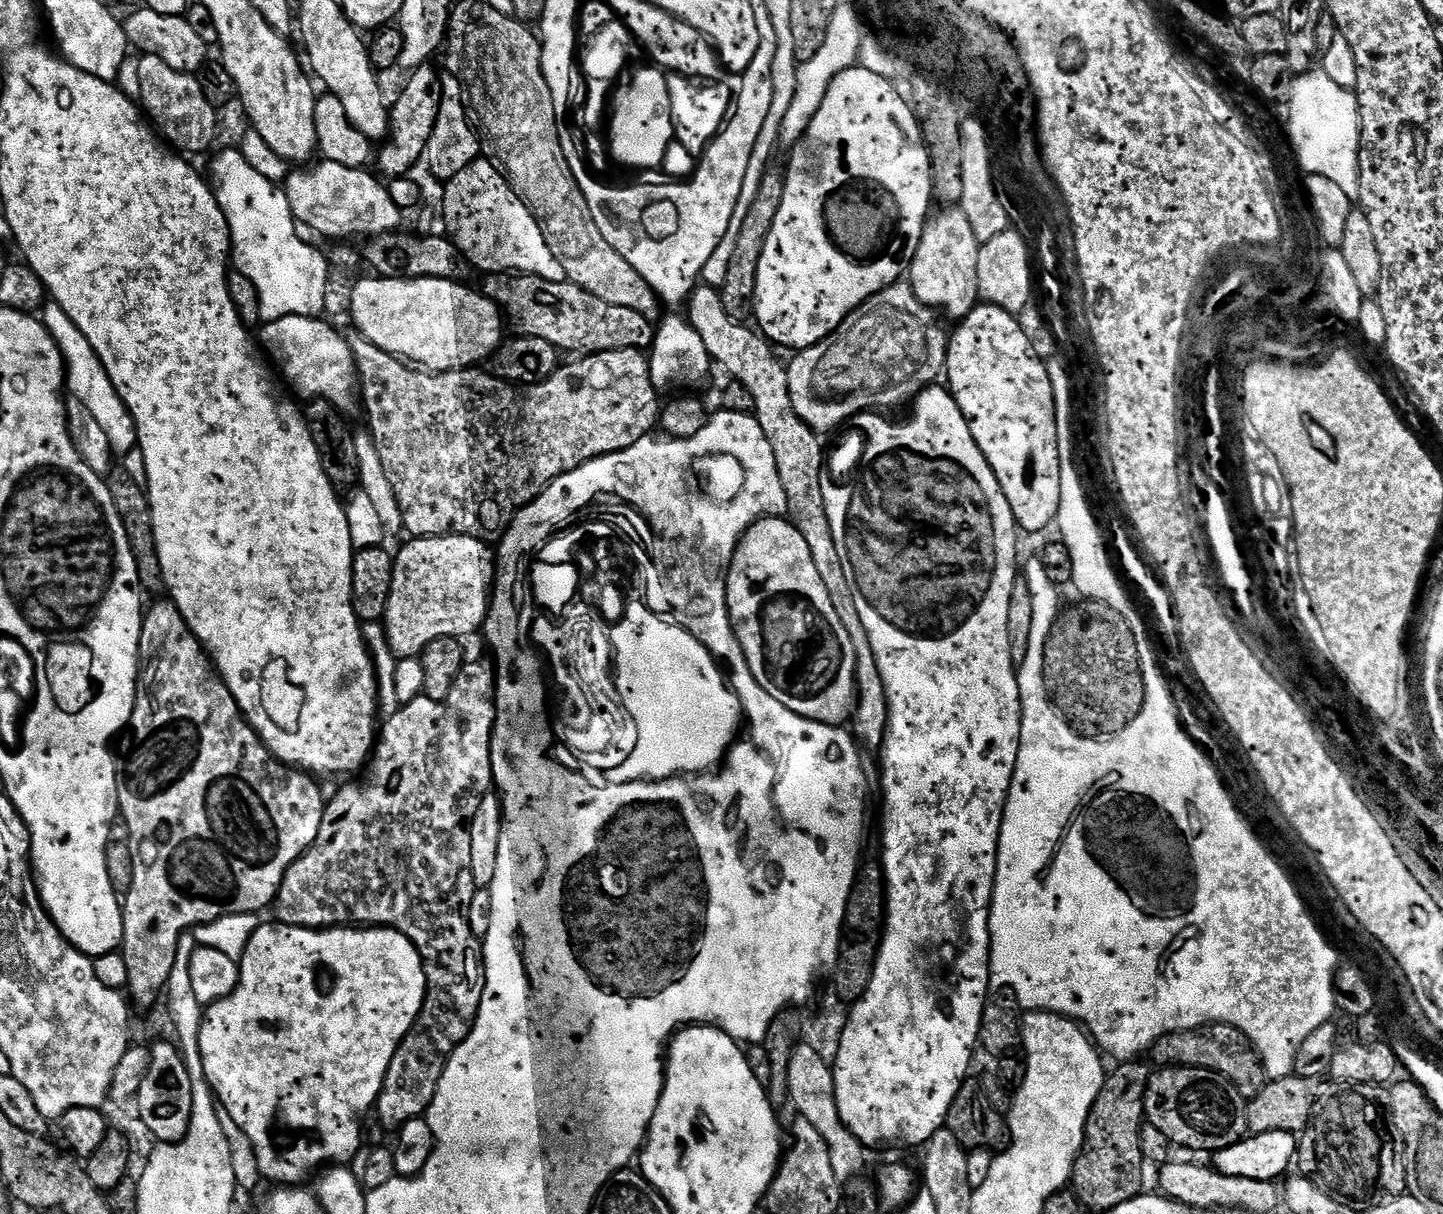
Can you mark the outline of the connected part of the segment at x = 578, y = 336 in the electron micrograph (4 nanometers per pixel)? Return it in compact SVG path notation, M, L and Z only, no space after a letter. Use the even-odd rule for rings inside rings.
M488 274L483 279L484 295L496 301L517 333L546 338L561 353L591 354L623 348L648 350L656 338L656 328L649 317L638 314L638 310L626 310L626 306L602 302L602 298L568 280L550 282L527 274Z

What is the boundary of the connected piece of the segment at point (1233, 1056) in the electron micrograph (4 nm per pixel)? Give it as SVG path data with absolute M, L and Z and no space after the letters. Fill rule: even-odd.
M1209 1024L1202 1028L1191 1028L1185 1032L1171 1032L1157 1040L1150 1049L1151 1063L1160 1068L1201 1068L1218 1073L1222 1078L1226 1078L1244 1096L1245 1101L1252 1100L1264 1088L1266 1083L1266 1073L1264 1061L1256 1052L1256 1047L1238 1030L1229 1024Z

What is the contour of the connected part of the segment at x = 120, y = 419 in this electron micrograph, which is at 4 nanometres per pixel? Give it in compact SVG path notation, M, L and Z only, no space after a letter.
M55 302L43 305L42 319L64 356L66 388L70 396L84 402L87 409L94 414L95 420L102 426L103 433L109 438L113 453L128 452L131 448L133 451L137 443L136 423L132 412L124 405L122 398L118 398L118 390L114 390L114 382L110 382L110 374L106 374L98 354L94 352L94 346L86 342L86 334L82 334L82 330L74 326L70 314L66 314L66 310L62 310L62 306L58 306Z

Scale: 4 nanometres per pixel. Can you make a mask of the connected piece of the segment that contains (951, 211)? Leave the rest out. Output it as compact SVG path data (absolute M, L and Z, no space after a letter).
M948 206L943 210L945 212L938 213L939 211L937 211L929 219L922 234L922 242L914 254L906 276L914 294L927 308L940 314L945 312L953 322L959 322L976 309L977 303L981 299L978 282L978 256L982 242L974 234L974 226L970 226L970 220L966 218L966 214L960 206Z

